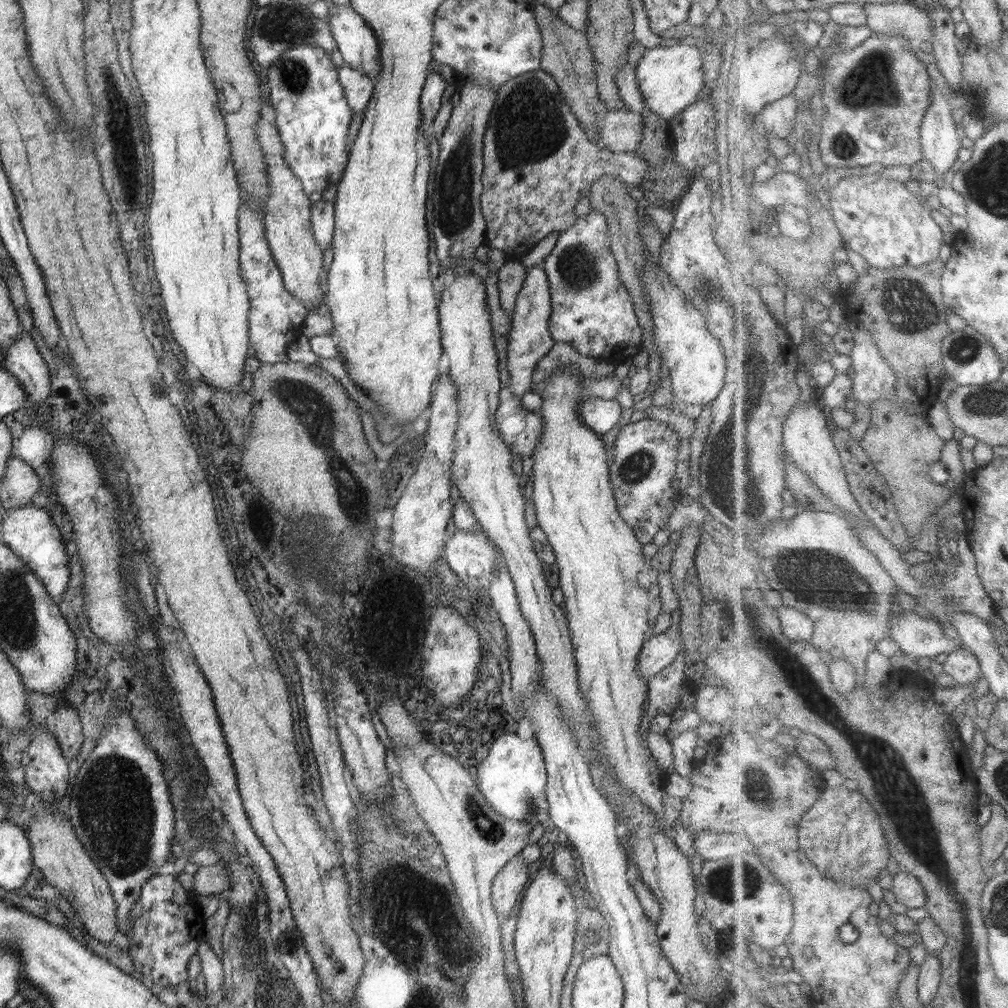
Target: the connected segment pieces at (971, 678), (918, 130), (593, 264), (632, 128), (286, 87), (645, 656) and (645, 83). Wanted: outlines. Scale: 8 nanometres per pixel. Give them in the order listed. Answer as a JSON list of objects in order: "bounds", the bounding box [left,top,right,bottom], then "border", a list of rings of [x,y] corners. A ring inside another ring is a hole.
[{"bounds":[944,647,984,686],"border":[[[967,647],[949,656],[944,663],[944,672],[954,677],[958,686],[976,684],[984,676],[980,659]]]},{"bounds":[819,33,934,170],"border":[[[875,33],[875,35],[858,48],[852,49],[849,53],[834,53],[828,61],[828,66],[825,68],[825,86],[821,94],[823,100],[824,120],[822,121],[821,141],[819,148],[822,152],[822,159],[830,169],[851,170],[862,166],[872,166],[876,169],[889,168],[893,166],[916,166],[925,159],[925,150],[923,149],[923,123],[927,118],[927,114],[931,110],[933,101],[932,95],[934,92],[934,84],[930,78],[930,72],[925,65],[925,62],[920,60],[914,49],[916,50],[917,43],[913,42],[905,36],[892,36],[884,33]]]},{"bounds":[542,211,642,366],"border":[[[591,211],[587,216],[578,217],[570,229],[560,233],[542,268],[550,287],[552,312],[548,329],[555,343],[568,343],[583,356],[617,366],[631,360],[642,349],[642,330],[636,318],[633,298],[621,283],[617,262],[608,248],[608,233],[607,220],[602,214]]]},{"bounds":[597,109,644,153],"border":[[[624,109],[609,110],[597,124],[598,141],[615,153],[634,152],[642,140],[644,121],[639,112]]]},{"bounds":[266,44,353,195],"border":[[[310,44],[289,48],[268,67],[266,78],[286,162],[302,182],[306,195],[324,193],[330,184],[341,180],[346,168],[351,149],[349,126],[353,119],[353,110],[340,84],[331,53]]]},{"bounds":[638,625,681,682],"border":[[[672,625],[660,634],[652,635],[643,645],[638,655],[638,672],[648,682],[672,664],[680,655],[681,637],[680,628]]]},{"bounds":[635,43,706,122],"border":[[[688,43],[645,49],[635,66],[635,77],[648,108],[668,122],[706,90],[703,51],[697,44],[690,46]]]}]

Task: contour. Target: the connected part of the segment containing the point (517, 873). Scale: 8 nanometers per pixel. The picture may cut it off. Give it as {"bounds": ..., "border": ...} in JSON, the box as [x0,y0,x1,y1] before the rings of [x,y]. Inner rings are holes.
{"bounds":[491,855,530,918],"border":[[[520,855],[512,857],[494,877],[491,888],[492,904],[500,918],[507,917],[522,898],[530,880],[528,862]]]}

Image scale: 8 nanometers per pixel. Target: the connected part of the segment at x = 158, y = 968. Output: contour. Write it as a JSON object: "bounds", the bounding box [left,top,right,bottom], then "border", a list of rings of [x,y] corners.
{"bounds":[127,875,198,988],"border":[[[152,875],[140,889],[138,900],[129,910],[131,925],[127,928],[130,958],[133,965],[148,979],[162,986],[173,988],[188,978],[188,961],[196,955],[197,945],[192,931],[198,924],[188,920],[194,907],[188,899],[188,891],[175,875]]]}

